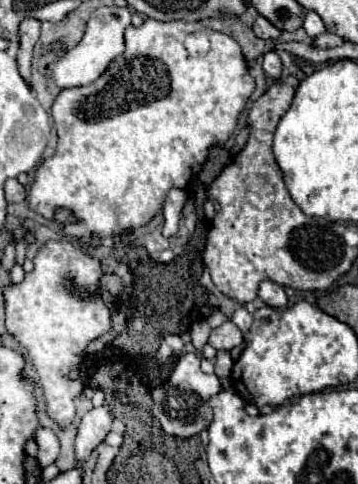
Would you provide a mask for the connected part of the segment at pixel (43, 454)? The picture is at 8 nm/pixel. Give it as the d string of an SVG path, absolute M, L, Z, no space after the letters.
M38 428L34 434L34 440L38 444L38 464L44 468L52 464L60 454L60 440L52 428Z

